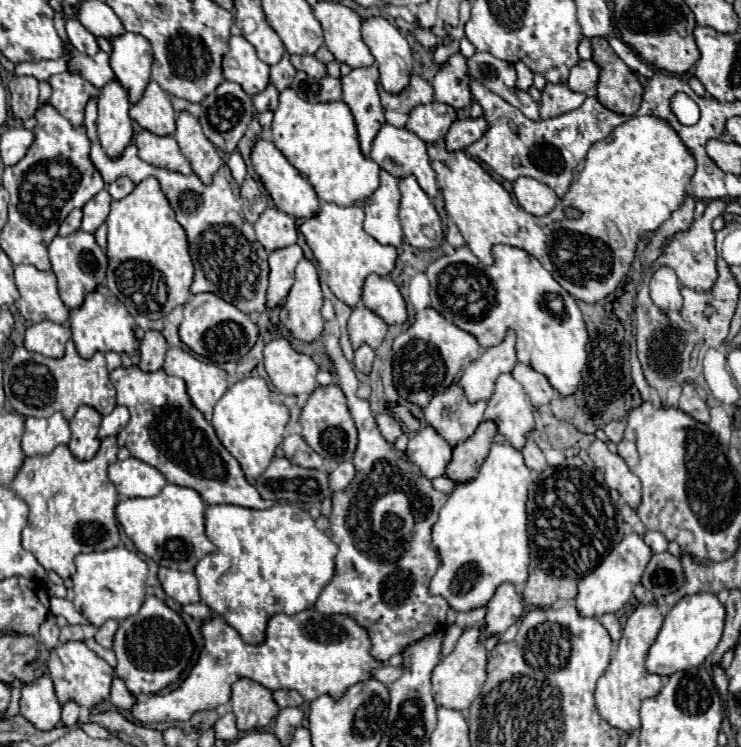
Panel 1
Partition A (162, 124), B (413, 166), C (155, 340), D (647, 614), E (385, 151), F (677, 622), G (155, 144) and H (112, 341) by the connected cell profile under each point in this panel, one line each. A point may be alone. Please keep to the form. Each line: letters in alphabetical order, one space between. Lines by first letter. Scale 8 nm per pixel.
A
B E
C
D
F
G
H

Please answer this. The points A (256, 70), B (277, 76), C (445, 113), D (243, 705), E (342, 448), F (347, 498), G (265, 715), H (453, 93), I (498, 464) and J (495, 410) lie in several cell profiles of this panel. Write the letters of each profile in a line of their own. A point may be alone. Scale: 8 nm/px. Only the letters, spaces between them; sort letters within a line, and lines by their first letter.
A
B
C
D G
E
F
H
I
J

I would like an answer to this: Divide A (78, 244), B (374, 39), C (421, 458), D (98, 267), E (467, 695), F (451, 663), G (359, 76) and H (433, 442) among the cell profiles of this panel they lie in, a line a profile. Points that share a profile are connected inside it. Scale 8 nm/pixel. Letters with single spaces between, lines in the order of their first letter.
A D
B
C H
E F
G

